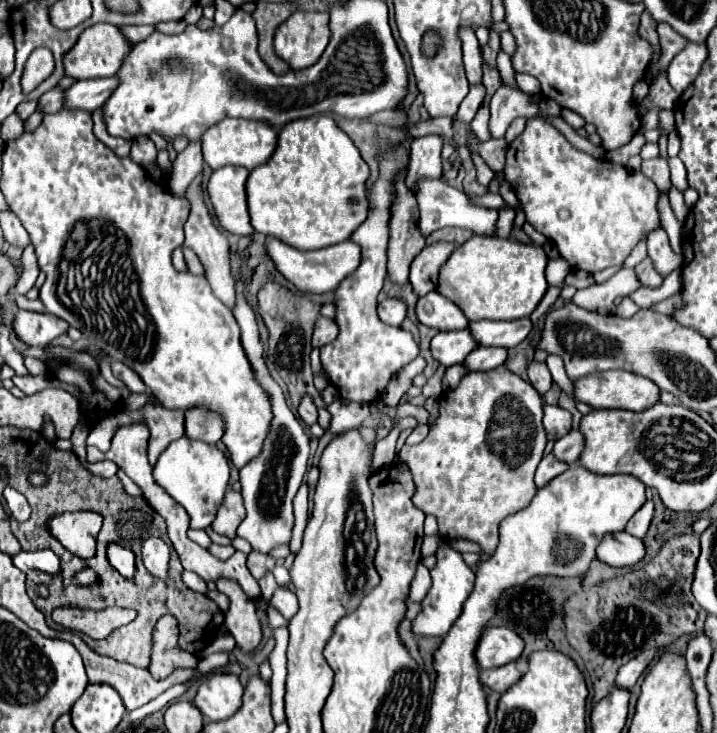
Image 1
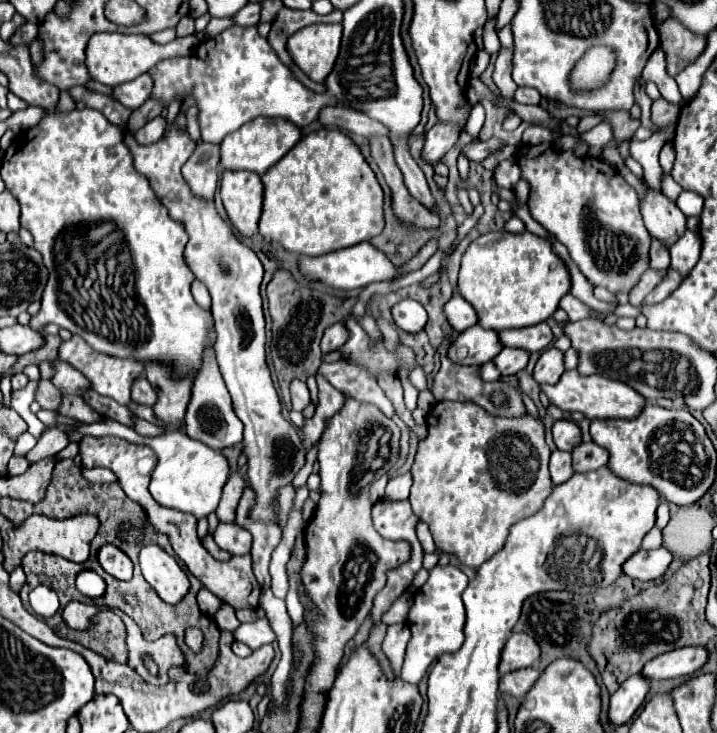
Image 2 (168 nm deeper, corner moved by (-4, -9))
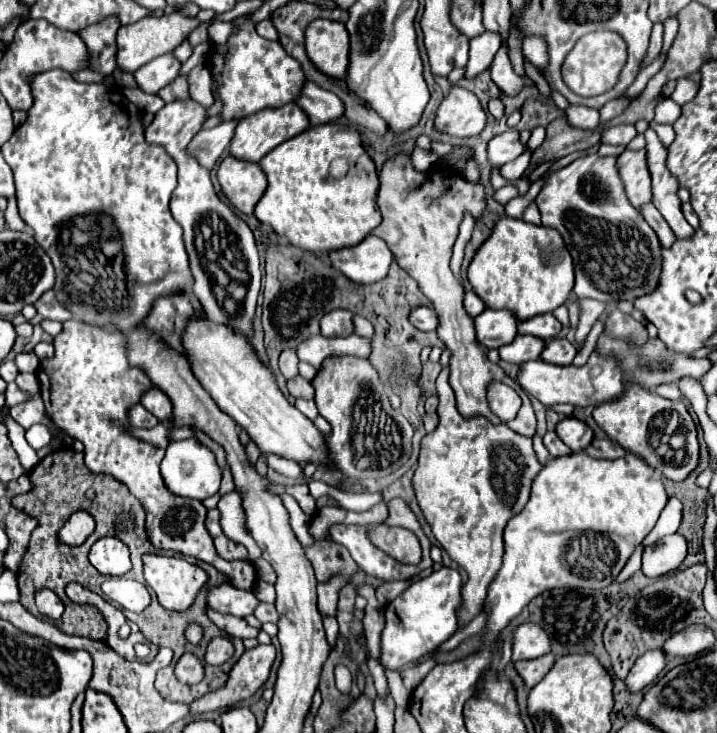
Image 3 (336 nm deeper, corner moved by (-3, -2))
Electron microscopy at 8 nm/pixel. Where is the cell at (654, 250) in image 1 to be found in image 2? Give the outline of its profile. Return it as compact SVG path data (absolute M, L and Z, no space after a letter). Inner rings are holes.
M648 184L646 196L640 200L640 214L650 236L658 238L666 246L672 246L686 230L686 216L678 210L678 206Z

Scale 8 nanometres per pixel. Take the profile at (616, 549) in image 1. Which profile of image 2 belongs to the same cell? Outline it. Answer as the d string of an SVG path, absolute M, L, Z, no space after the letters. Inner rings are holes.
M656 548L656 550L638 550L626 564L624 564L624 574L636 580L656 580L664 576L672 562L672 552L666 548Z

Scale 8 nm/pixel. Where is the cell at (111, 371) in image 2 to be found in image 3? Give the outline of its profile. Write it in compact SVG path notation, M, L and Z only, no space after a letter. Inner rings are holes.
M69 319L63 323L63 331L55 337L53 347L55 347L53 359L41 361L41 369L37 371L37 377L41 383L41 397L45 401L45 409L47 409L47 415L51 417L51 421L57 427L65 429L69 433L69 437L79 439L85 445L85 465L95 473L113 475L115 479L125 483L129 487L129 491L141 501L141 505L145 507L145 513L147 513L147 533L149 533L149 539L155 547L179 551L183 555L201 559L201 561L213 565L237 589L253 591L255 581L257 581L255 567L251 563L225 561L217 555L217 551L213 547L213 539L205 529L207 509L203 507L203 503L201 501L193 503L193 499L175 497L163 485L163 479L159 475L159 463L161 463L165 451L157 449L153 445L147 445L139 439L129 437L123 431L121 421L117 419L117 417L125 417L127 409L131 405L135 405L139 401L139 397L143 395L143 391L151 385L151 381L147 379L147 373L141 367L129 365L129 361L127 361L127 337L123 333L115 333L111 329L91 329L91 325L83 325L81 321Z

